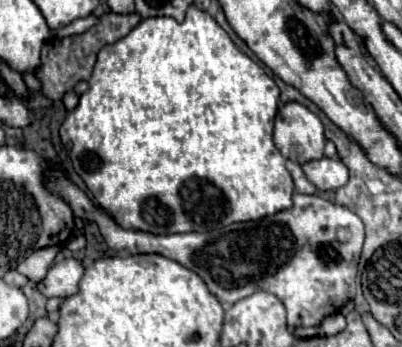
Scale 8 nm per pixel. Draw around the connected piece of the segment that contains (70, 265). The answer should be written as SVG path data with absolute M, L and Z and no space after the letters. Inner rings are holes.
M66 258L48 270L48 274L38 282L38 290L46 298L50 296L68 298L78 292L78 282L82 274L84 274L82 264L74 258Z

